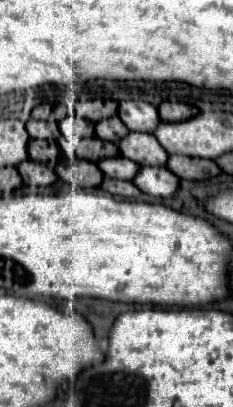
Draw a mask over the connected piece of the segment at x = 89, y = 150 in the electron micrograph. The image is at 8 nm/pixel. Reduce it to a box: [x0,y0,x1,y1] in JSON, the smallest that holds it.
[77,137,119,163]

